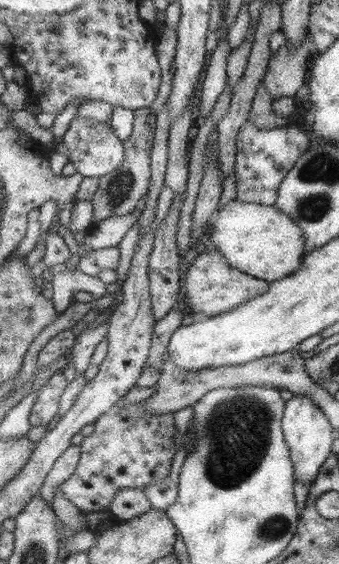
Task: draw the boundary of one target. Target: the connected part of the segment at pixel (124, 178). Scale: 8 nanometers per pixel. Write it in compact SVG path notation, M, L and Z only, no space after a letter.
M149 107L138 108L133 111L133 128L131 134L121 140L123 147L123 158L116 169L97 177L98 187L89 199L93 205L94 223L112 215L130 213L138 199L144 195L149 186L149 149L155 130L155 112Z

